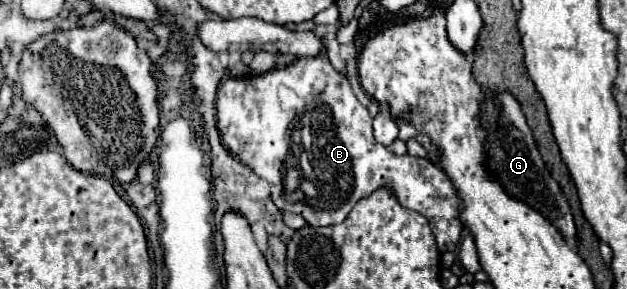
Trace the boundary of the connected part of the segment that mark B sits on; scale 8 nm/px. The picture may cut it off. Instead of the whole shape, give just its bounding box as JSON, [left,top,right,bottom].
[216,50,462,252]

